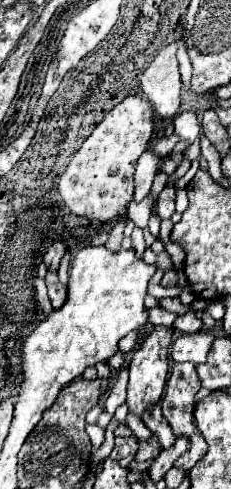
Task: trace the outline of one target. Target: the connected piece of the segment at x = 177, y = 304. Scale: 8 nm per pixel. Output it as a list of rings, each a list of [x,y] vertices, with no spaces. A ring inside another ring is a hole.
[[[161,298],[158,303],[160,308],[174,312],[179,316],[186,314],[192,308],[192,305],[183,305],[178,298]]]

